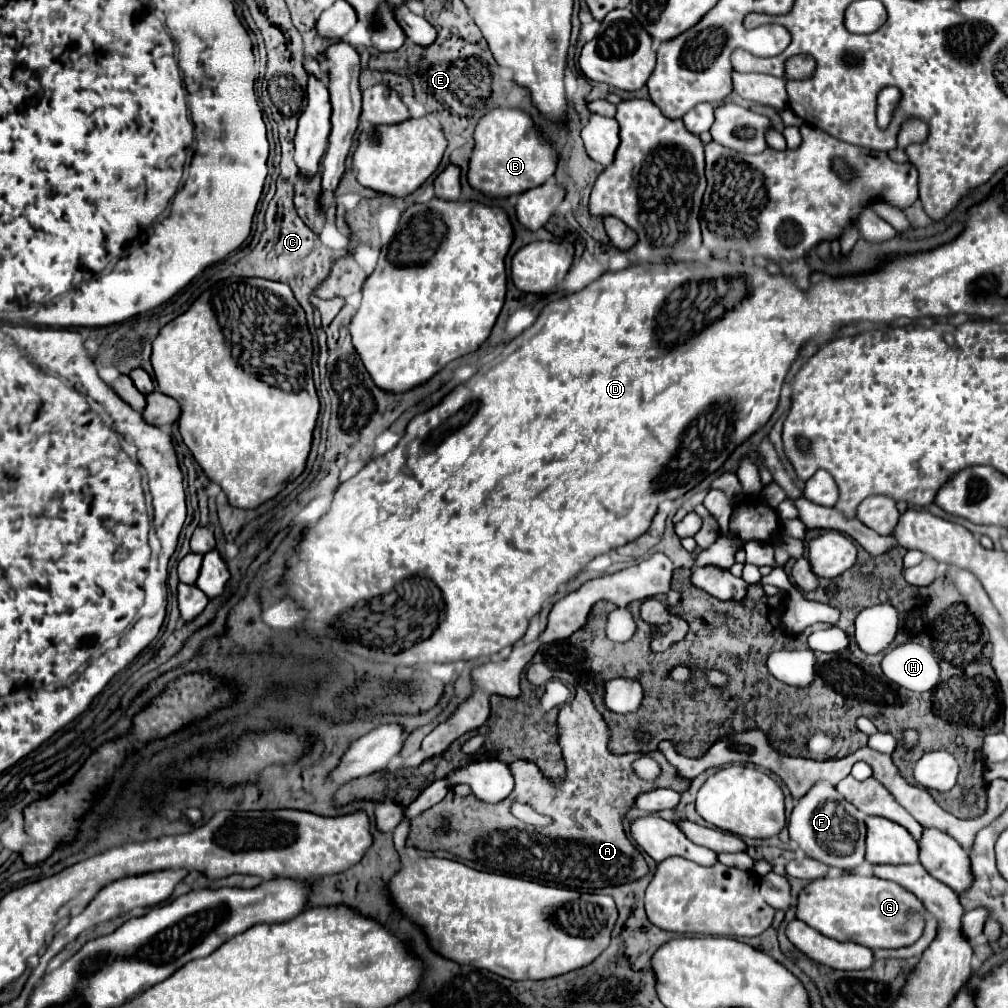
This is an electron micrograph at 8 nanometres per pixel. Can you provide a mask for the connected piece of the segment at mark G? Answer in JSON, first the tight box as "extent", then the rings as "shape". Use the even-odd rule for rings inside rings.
{"extent":[796,874,926,948],"shape":[[[844,874],[838,878],[818,878],[802,888],[798,894],[796,918],[834,940],[850,940],[868,948],[902,948],[914,944],[920,938],[926,920],[926,908],[914,894],[894,882],[880,880],[876,876],[866,878],[858,874]]]}

